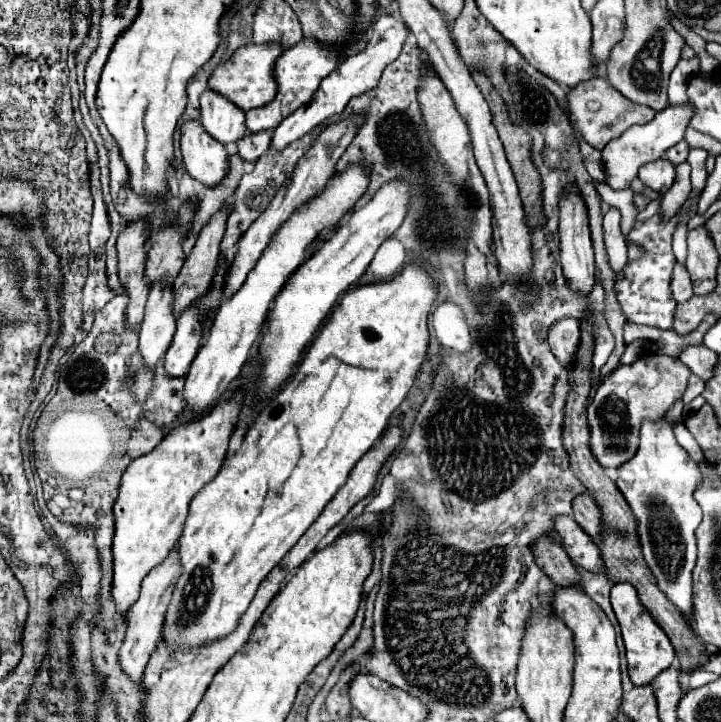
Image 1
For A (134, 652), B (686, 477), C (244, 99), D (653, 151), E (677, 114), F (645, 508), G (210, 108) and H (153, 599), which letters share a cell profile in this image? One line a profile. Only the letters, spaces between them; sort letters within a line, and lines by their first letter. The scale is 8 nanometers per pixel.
A H
B F
C
D E
G

